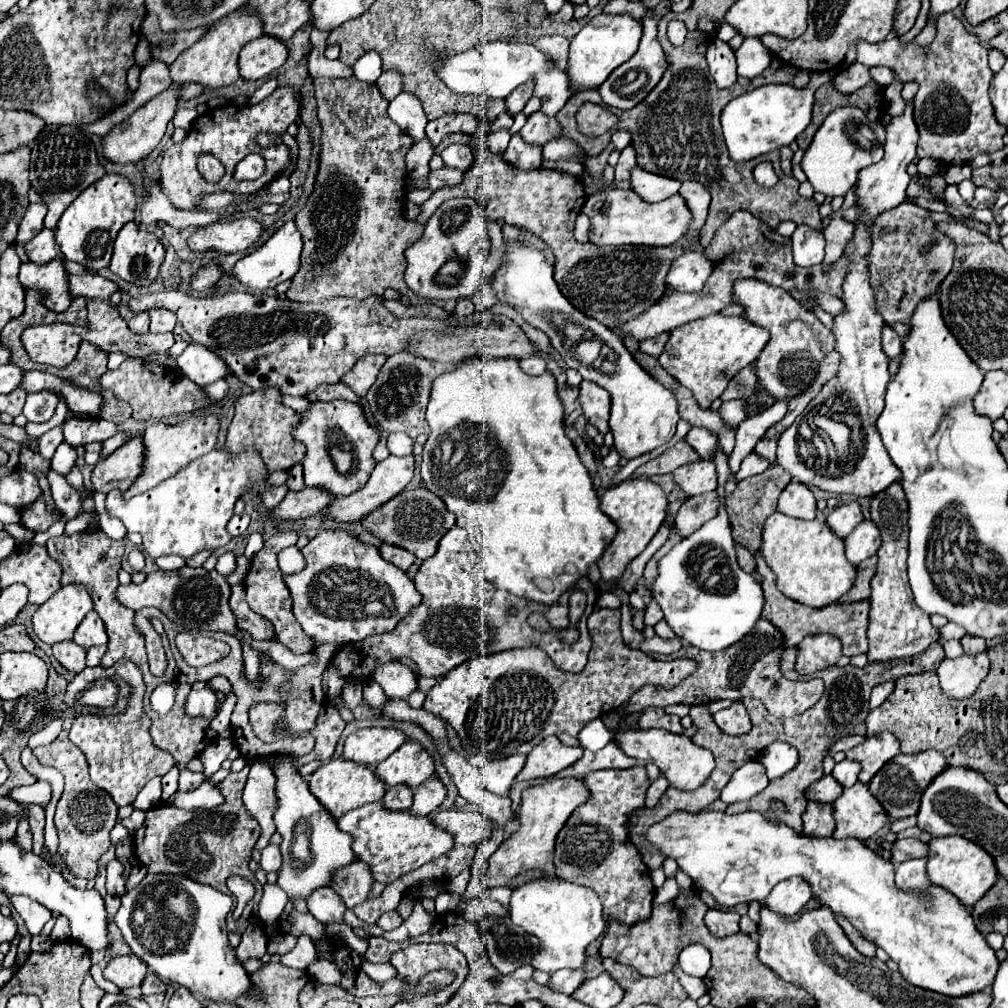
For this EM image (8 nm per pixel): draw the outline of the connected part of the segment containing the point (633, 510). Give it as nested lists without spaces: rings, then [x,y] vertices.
[[[631,478],[631,480],[623,480],[619,486],[609,488],[603,496],[601,496],[601,510],[617,524],[617,536],[615,540],[607,546],[607,550],[603,552],[603,556],[597,560],[597,566],[601,570],[603,582],[611,584],[611,592],[617,594],[621,598],[621,632],[623,632],[623,640],[627,646],[631,648],[639,648],[645,640],[645,636],[633,628],[633,612],[629,608],[629,594],[617,584],[619,576],[623,574],[625,566],[639,556],[647,544],[651,542],[651,538],[657,534],[663,518],[665,518],[665,508],[667,508],[667,498],[665,492],[659,484],[655,484],[649,478]]]

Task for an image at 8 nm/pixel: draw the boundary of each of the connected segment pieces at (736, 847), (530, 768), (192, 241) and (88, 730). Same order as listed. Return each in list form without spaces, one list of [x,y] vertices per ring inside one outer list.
[[[685,810],[673,812],[665,820],[653,824],[649,832],[645,832],[645,838],[665,858],[673,858],[679,864],[679,868],[693,878],[697,890],[711,892],[711,896],[721,906],[735,906],[739,902],[751,900],[761,902],[765,900],[765,896],[769,896],[771,888],[777,882],[791,876],[805,878],[813,888],[813,896],[819,898],[819,904],[829,906],[833,912],[847,916],[863,938],[881,946],[899,964],[901,976],[913,986],[933,990],[945,996],[965,996],[983,990],[987,984],[993,982],[997,974],[999,960],[995,958],[993,948],[985,942],[983,934],[977,932],[971,912],[951,892],[939,886],[931,888],[931,906],[925,908],[913,894],[901,892],[895,886],[893,864],[869,850],[861,840],[797,836],[793,828],[785,826],[783,822],[765,818],[759,812],[743,812],[729,816],[725,812],[711,810],[701,810],[697,814]]]
[[[549,736],[537,744],[525,760],[525,768],[517,774],[517,780],[545,778],[561,772],[583,756],[581,746],[565,746],[557,736]]]
[[[239,216],[225,222],[215,222],[203,226],[197,234],[189,238],[189,246],[195,252],[215,250],[221,254],[245,252],[253,244],[257,244],[259,236],[263,234],[263,224],[251,216]]]
[[[119,660],[111,668],[85,668],[77,676],[101,676],[101,678],[111,678],[117,676],[125,680],[131,688],[129,698],[127,698],[127,708],[123,714],[115,716],[77,716],[73,722],[73,728],[69,730],[69,740],[81,748],[81,752],[87,756],[89,762],[89,776],[91,780],[103,788],[105,792],[111,794],[113,802],[117,806],[133,804],[139,790],[153,778],[153,776],[163,776],[167,774],[175,760],[169,752],[157,748],[153,744],[153,738],[149,734],[149,718],[143,714],[143,692],[145,684],[141,678],[141,672],[137,666],[131,666],[129,660]]]

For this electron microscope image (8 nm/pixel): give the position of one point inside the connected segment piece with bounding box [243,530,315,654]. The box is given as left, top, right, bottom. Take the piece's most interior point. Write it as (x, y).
(267, 595)

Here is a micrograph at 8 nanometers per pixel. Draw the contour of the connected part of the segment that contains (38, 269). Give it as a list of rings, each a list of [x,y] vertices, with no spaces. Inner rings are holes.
[[[65,258],[51,260],[49,264],[21,264],[19,282],[25,288],[45,290],[45,306],[55,312],[63,312],[69,308],[73,296],[69,296],[69,272],[65,270]]]

